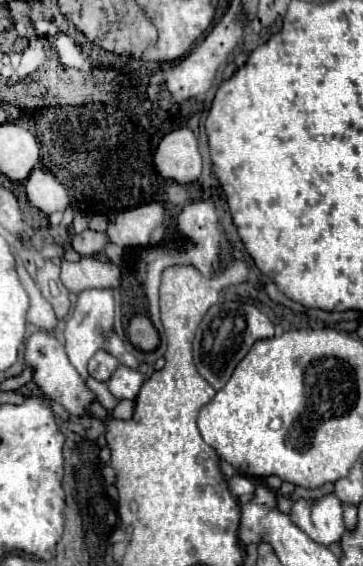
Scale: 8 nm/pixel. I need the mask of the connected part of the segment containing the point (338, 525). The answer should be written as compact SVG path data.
M335 494L317 498L315 504L301 498L293 504L289 516L293 516L293 524L297 524L297 528L301 528L313 542L323 542L325 546L339 542L345 534L343 504Z

